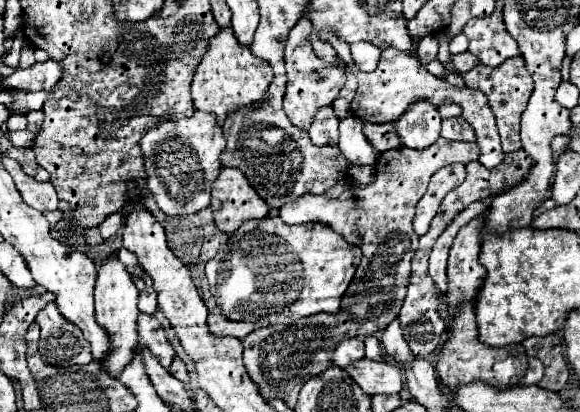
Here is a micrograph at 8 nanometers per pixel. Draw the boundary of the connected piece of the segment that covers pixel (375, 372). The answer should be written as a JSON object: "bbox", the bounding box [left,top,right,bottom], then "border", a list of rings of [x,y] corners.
{"bbox":[343,358,403,394],"border":[[[361,358],[357,362],[351,362],[343,368],[357,384],[359,388],[369,394],[399,394],[403,386],[403,378],[397,366],[385,364],[385,362],[373,362],[369,358]]]}

